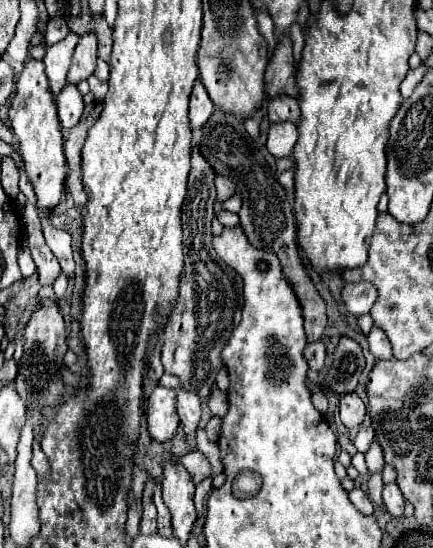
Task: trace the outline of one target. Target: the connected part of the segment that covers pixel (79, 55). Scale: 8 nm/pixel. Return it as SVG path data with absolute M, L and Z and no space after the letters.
M85 34L79 38L75 46L67 82L77 86L81 80L87 80L95 70L95 62L97 62L97 38L95 34Z

